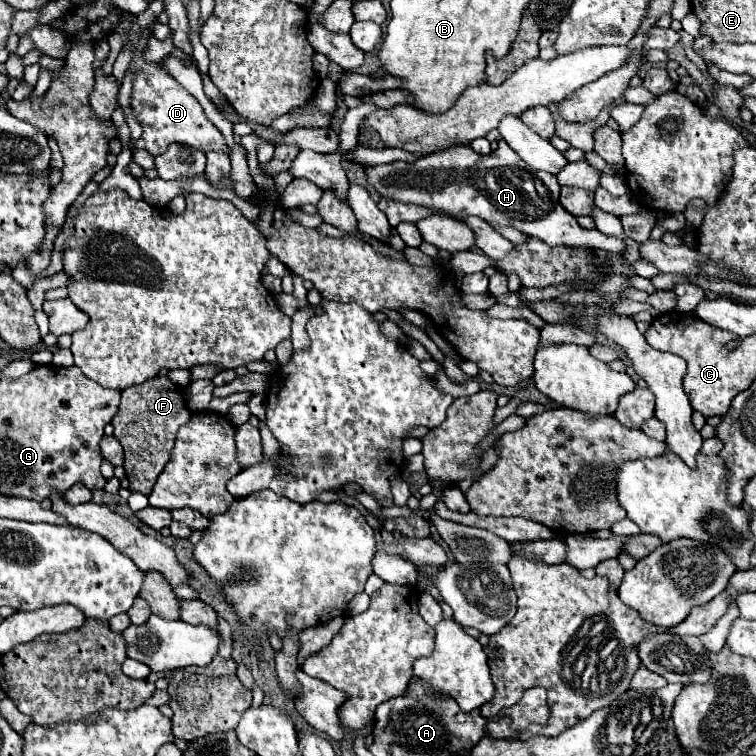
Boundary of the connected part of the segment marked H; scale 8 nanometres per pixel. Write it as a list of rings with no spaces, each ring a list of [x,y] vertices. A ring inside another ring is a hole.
[[[502,138],[498,150],[480,156],[470,146],[452,146],[444,152],[428,154],[414,164],[390,162],[368,166],[368,182],[384,196],[400,202],[436,208],[440,214],[452,218],[480,216],[490,224],[512,226],[522,234],[536,236],[548,246],[574,246],[574,248],[600,248],[606,252],[624,252],[624,242],[606,236],[600,230],[584,230],[578,226],[576,216],[570,216],[558,200],[560,184],[550,172],[534,172]]]

